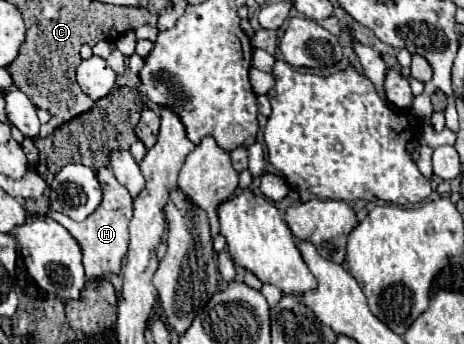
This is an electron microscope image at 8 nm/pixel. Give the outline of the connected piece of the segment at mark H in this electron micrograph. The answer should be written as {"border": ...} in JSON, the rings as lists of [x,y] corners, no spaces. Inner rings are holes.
{"border":[[[108,167],[100,169],[98,179],[100,179],[102,193],[104,193],[102,205],[86,221],[76,223],[70,217],[62,215],[62,223],[60,223],[76,237],[76,241],[82,247],[82,253],[84,253],[82,263],[84,263],[88,281],[96,279],[96,277],[108,277],[108,275],[120,271],[122,257],[128,249],[128,223],[132,219],[132,197],[128,193],[128,189],[124,185],[120,185],[116,181],[116,177],[112,177],[112,169],[108,169]]]}

